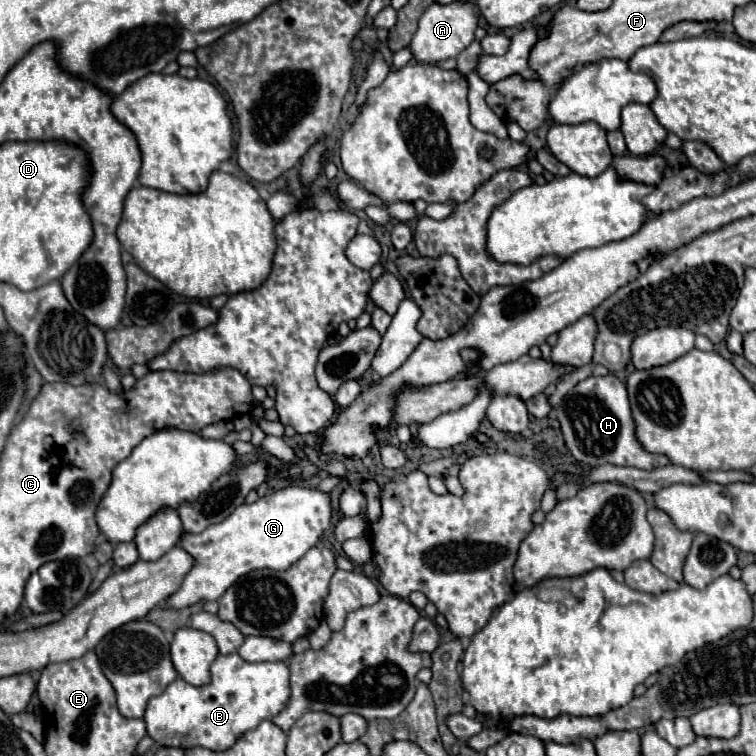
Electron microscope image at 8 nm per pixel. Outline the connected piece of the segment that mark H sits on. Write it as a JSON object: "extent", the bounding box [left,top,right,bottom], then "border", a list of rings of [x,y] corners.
{"extent":[557,376,669,470],"border":[[[589,376],[579,382],[557,406],[557,420],[561,424],[563,442],[569,448],[571,456],[589,466],[635,466],[641,470],[653,470],[659,466],[667,466],[669,460],[663,454],[647,452],[635,440],[635,424],[631,420],[631,408],[627,400],[625,384],[615,376]]]}

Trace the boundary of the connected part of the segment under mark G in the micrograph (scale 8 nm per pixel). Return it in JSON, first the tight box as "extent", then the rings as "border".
{"extent":[167,486,333,608],"border":[[[287,486],[265,498],[259,498],[253,504],[241,504],[223,522],[205,528],[201,534],[187,534],[181,538],[181,546],[195,558],[195,566],[185,576],[181,588],[167,600],[167,606],[185,608],[199,600],[219,600],[221,594],[231,584],[237,582],[237,578],[245,576],[251,570],[259,570],[259,568],[287,570],[287,568],[291,568],[291,564],[295,564],[299,558],[303,558],[305,552],[319,542],[323,532],[331,526],[331,518],[333,518],[331,496],[327,492],[305,488],[305,486]]]}

